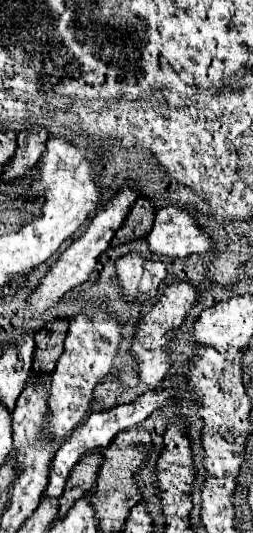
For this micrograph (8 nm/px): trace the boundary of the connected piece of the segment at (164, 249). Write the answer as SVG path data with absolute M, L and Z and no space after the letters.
M168 205L156 211L154 227L146 235L146 243L154 255L188 257L192 253L206 253L214 241L196 223L194 209L178 209Z

